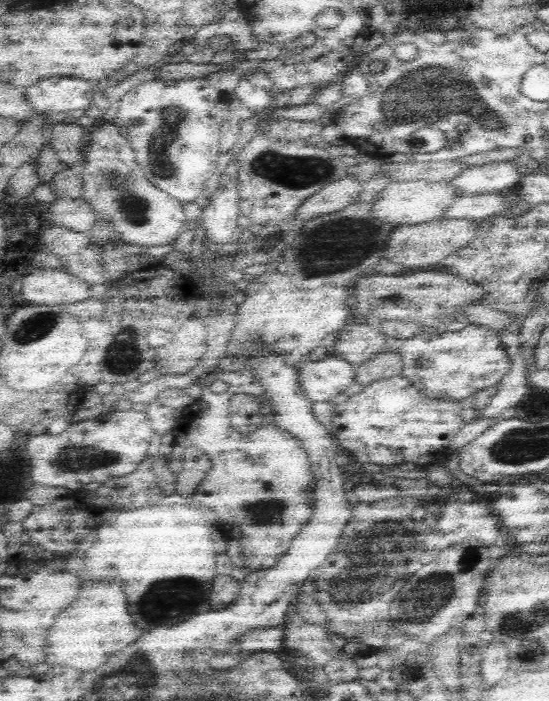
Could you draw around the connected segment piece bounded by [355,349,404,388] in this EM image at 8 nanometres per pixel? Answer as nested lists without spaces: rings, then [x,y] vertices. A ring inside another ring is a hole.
[[[388,349],[386,352],[378,353],[370,360],[357,366],[355,368],[355,382],[365,388],[377,380],[389,379],[390,377],[400,375],[403,368],[404,363],[401,356]]]

